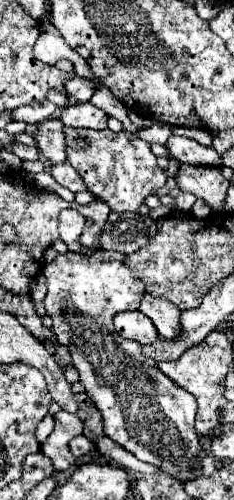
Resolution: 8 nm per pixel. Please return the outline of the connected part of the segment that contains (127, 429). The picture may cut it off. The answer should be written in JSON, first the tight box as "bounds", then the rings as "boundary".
{"bounds":[44,250,198,476],"boundary":[[[96,250],[92,256],[80,256],[74,252],[56,256],[56,260],[44,266],[48,286],[44,306],[46,314],[54,320],[52,330],[58,344],[70,350],[72,362],[80,374],[80,384],[84,386],[86,394],[90,394],[92,402],[98,404],[98,410],[104,416],[104,434],[132,452],[138,460],[154,464],[174,476],[176,472],[192,470],[198,464],[198,436],[194,428],[196,398],[170,382],[170,378],[158,370],[156,362],[142,358],[140,344],[124,340],[116,334],[112,318],[124,310],[138,310],[138,302],[144,294],[142,282],[130,278],[130,270],[122,266],[122,258],[124,254],[110,250]]]}

